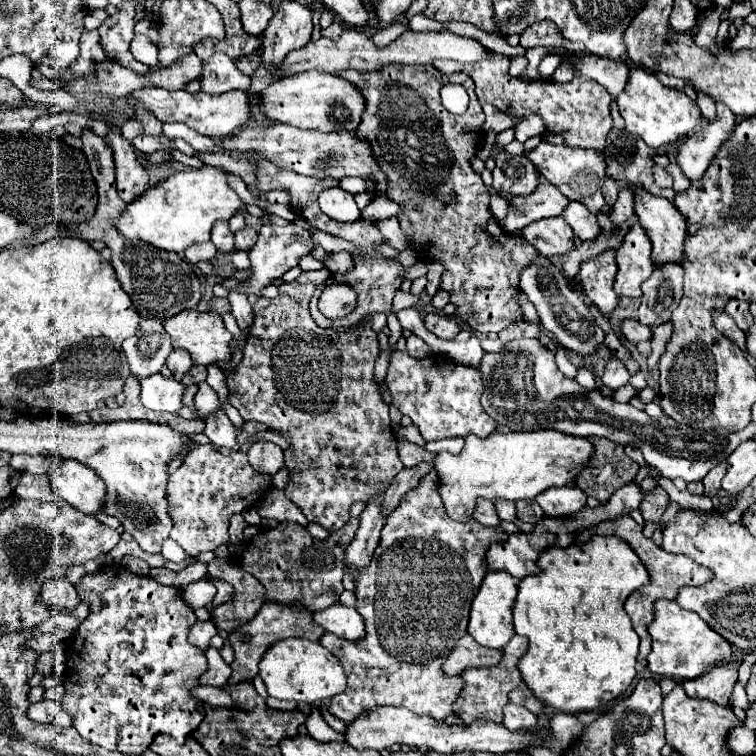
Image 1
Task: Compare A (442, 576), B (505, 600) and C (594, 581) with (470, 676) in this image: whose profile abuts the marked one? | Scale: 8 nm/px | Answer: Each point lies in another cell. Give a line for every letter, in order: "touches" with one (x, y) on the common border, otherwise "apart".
A: touches (458, 693)
B: touches (508, 641)
C: touches (521, 656)

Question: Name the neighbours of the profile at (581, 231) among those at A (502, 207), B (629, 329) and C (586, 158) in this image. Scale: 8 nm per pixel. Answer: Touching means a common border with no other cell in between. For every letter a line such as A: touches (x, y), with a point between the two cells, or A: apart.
A: apart
B: apart
C: touches (584, 206)

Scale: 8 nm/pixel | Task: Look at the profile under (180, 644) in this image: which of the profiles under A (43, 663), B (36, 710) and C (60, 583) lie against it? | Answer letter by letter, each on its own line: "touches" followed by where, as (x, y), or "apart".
A: touches (53, 658)
B: touches (60, 706)
C: touches (77, 594)

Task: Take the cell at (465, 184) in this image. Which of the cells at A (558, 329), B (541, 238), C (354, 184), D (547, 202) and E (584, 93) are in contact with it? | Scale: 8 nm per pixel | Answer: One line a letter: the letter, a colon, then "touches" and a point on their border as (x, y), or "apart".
A: touches (522, 269)
B: touches (530, 244)
C: apart
D: touches (503, 229)
E: touches (466, 74)

